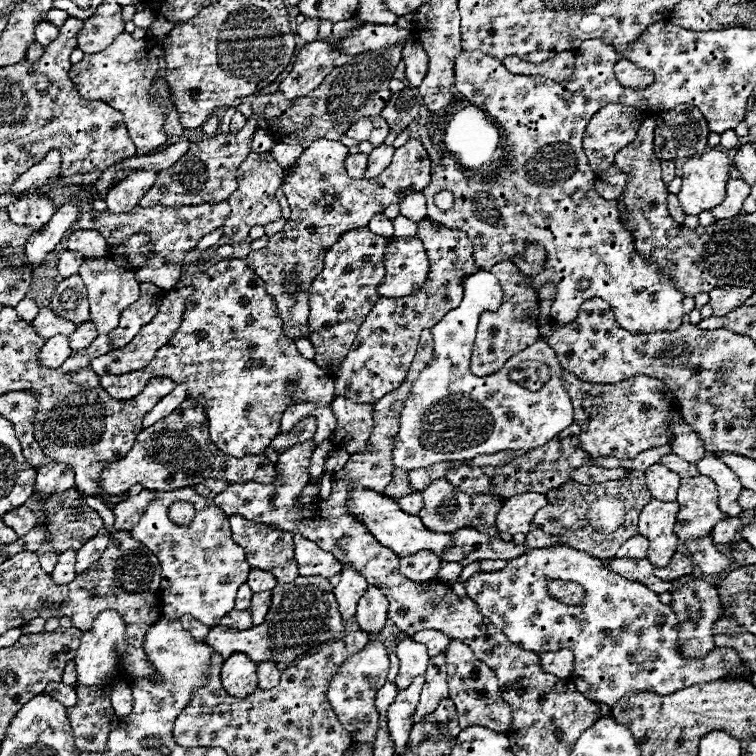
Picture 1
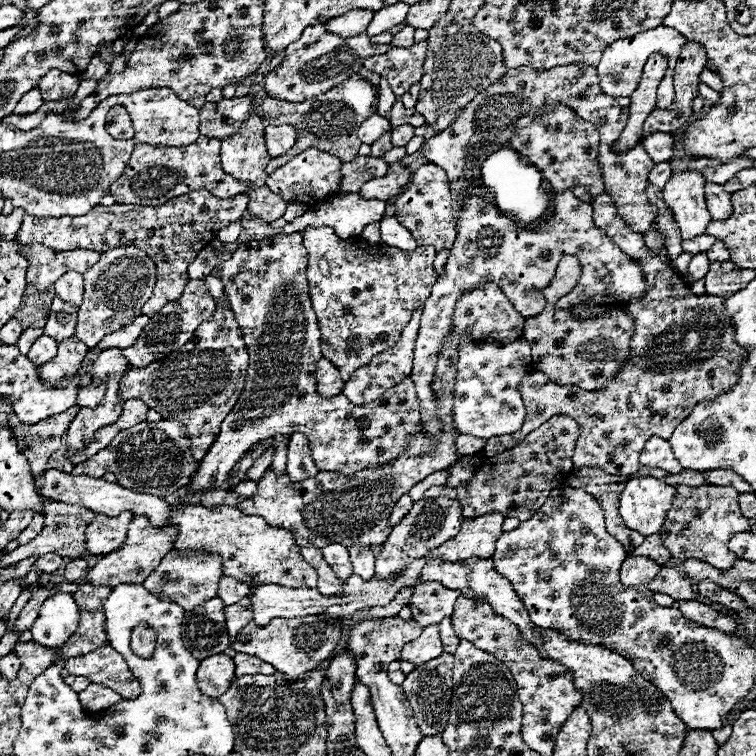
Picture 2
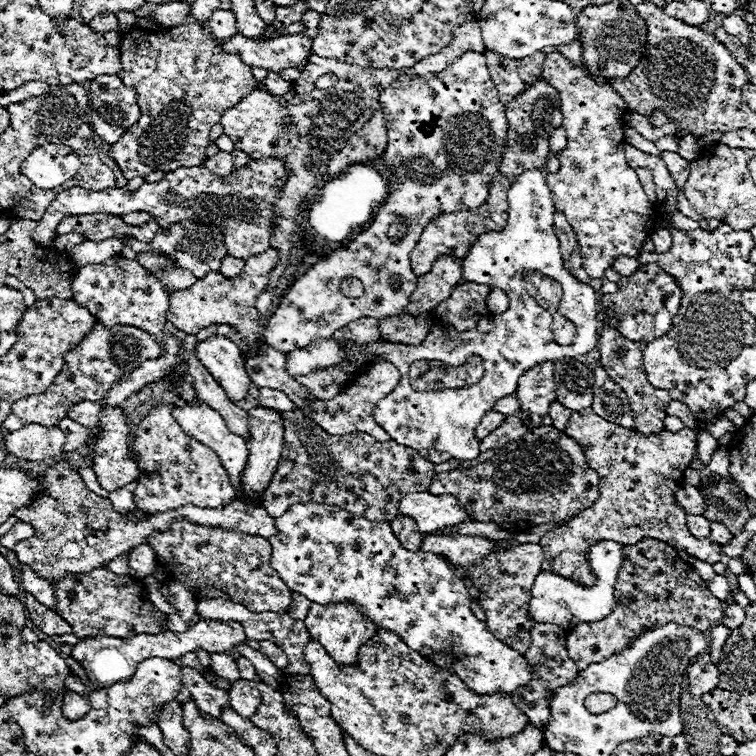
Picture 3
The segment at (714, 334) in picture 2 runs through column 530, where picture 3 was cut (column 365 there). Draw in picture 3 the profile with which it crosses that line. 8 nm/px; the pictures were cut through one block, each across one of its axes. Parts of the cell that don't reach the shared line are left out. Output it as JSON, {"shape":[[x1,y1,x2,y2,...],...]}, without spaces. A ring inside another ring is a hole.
{"shape":[[376,362,374,366,370,366,370,370,360,374,350,386,346,386,346,392,338,392,330,400,314,400,310,406,314,412,314,420,318,422,318,426,326,428,326,432,334,432,338,436,344,436,346,432,370,432,370,436,374,436,376,440,388,440,390,436,372,418,372,410,378,404,378,400,382,400,386,394,394,390,398,380,400,372,394,364]]}

